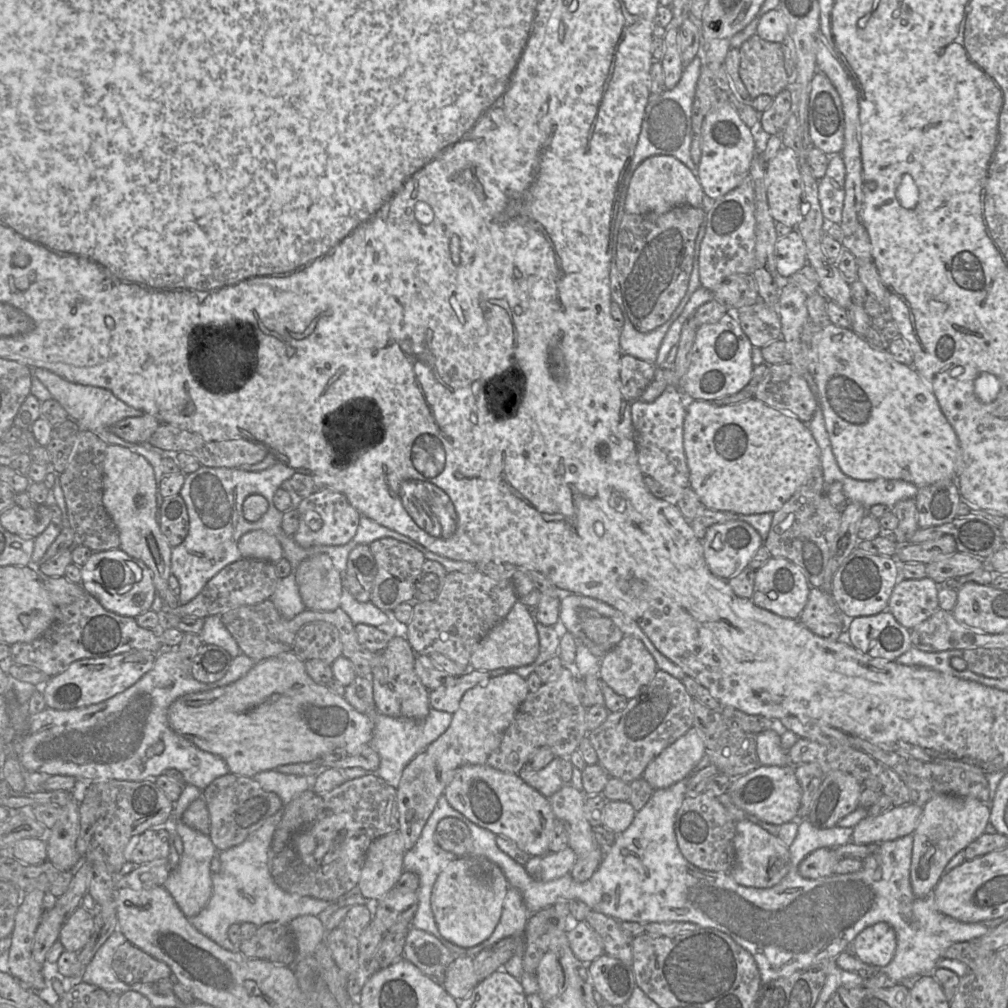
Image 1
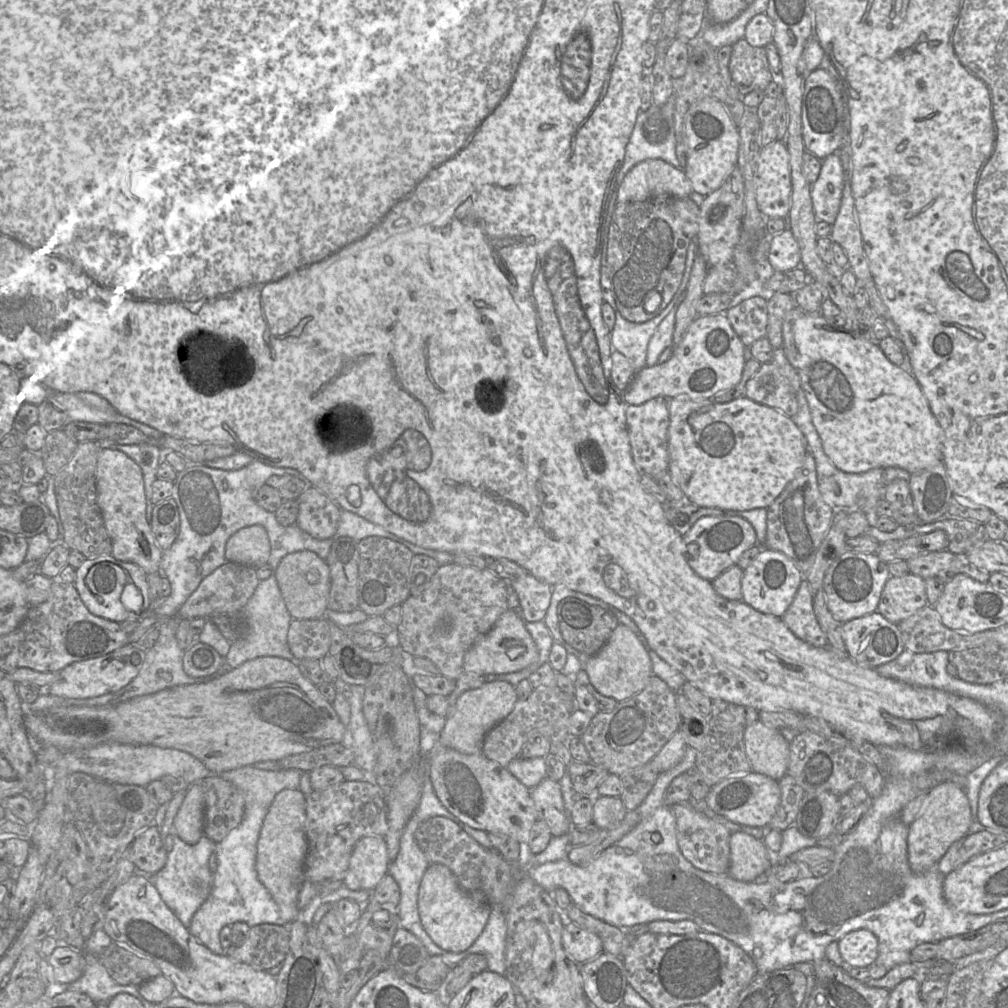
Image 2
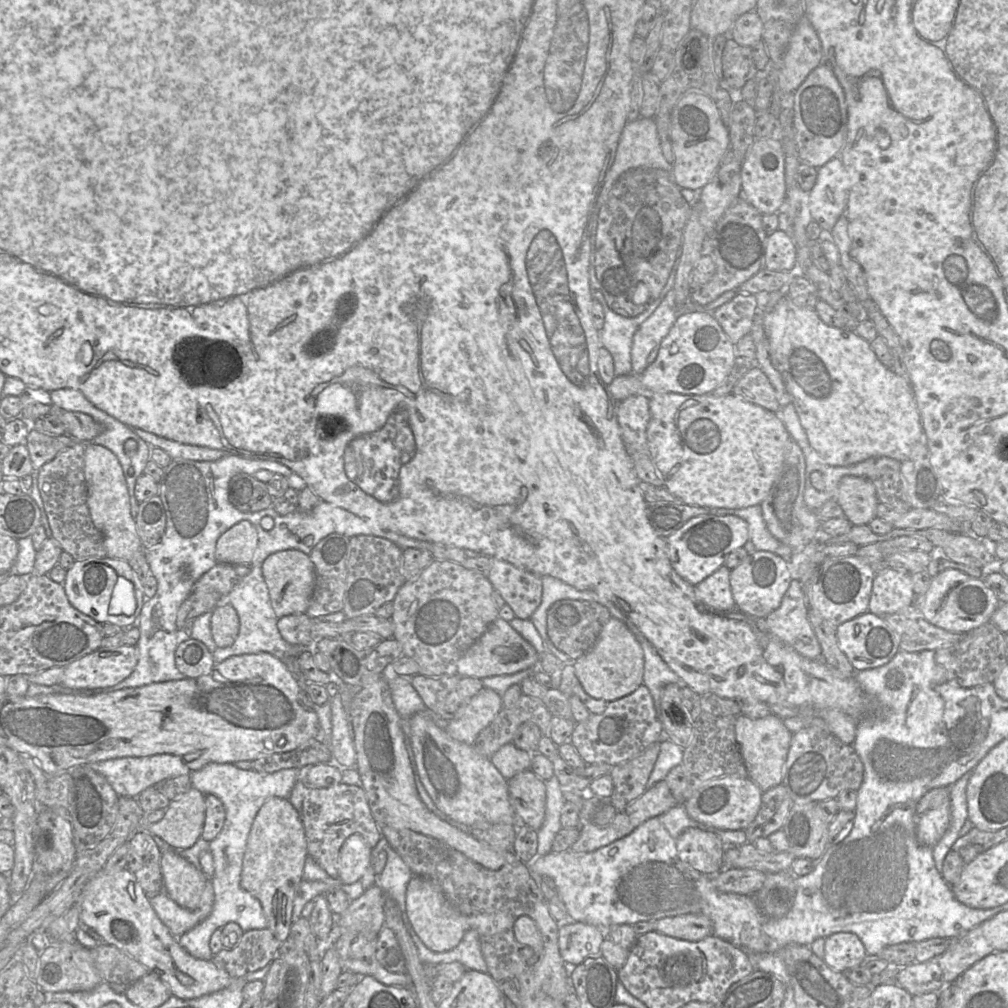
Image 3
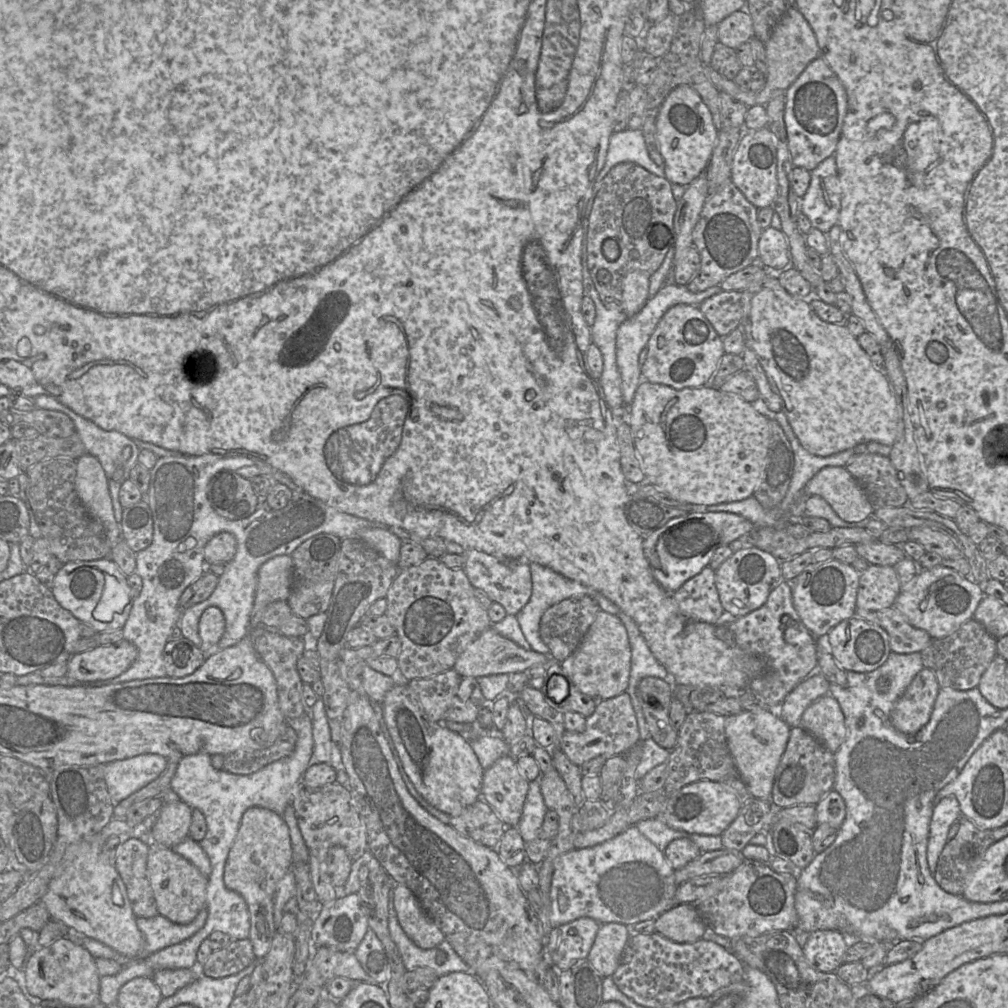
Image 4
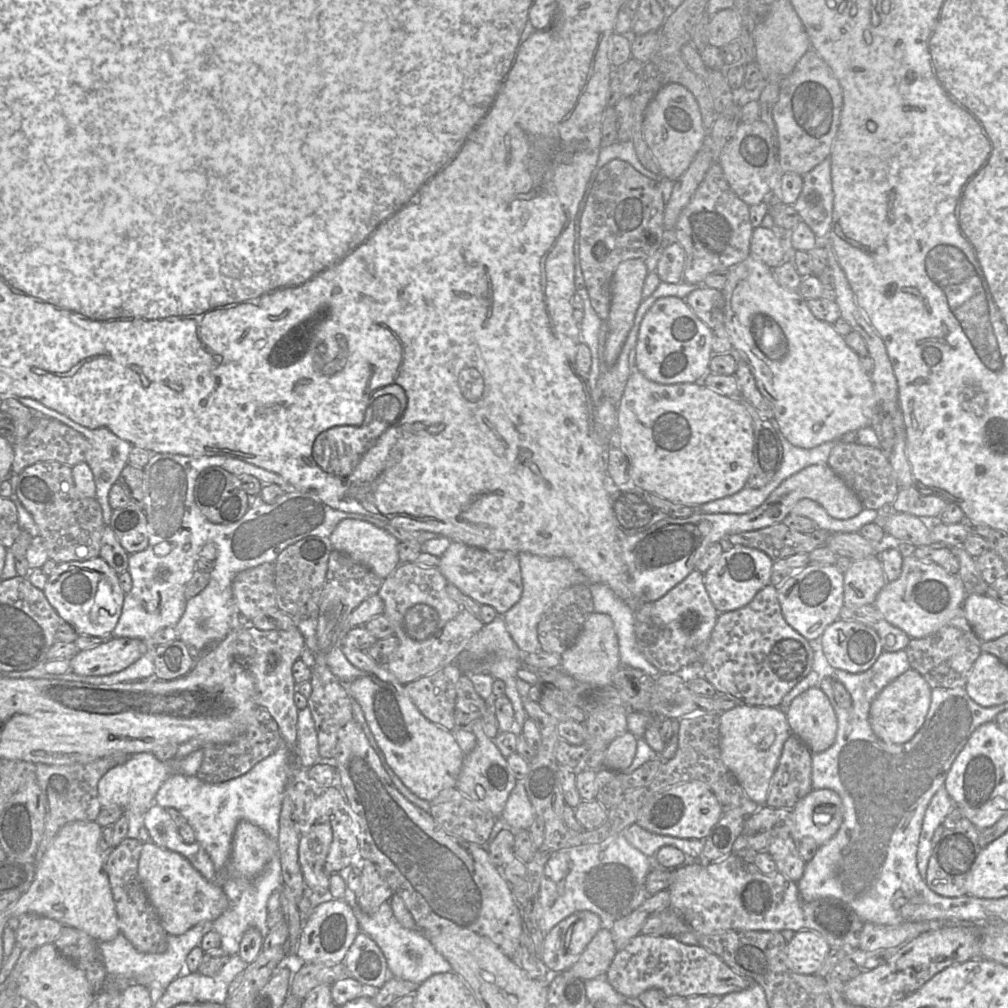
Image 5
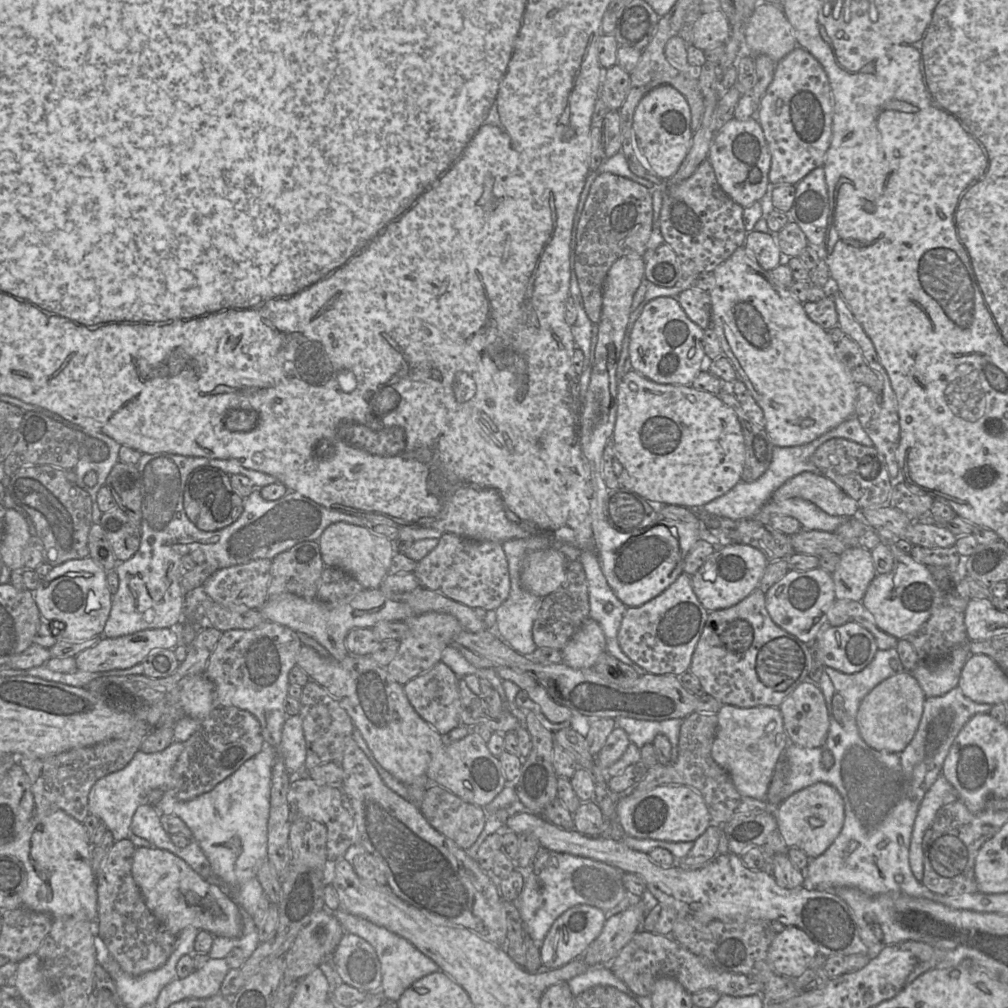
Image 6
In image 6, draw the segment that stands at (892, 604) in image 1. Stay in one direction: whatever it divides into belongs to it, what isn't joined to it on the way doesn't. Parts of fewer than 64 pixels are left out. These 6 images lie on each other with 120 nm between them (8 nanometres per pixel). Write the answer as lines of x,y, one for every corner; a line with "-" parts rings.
849,546
831,574
836,599
861,601
877,575
871,552
861,546

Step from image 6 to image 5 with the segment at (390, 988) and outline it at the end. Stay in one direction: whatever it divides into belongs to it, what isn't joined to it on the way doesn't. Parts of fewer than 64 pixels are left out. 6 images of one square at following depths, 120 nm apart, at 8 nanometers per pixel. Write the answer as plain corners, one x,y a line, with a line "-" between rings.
347,890
345,900
353,910
360,931
367,934
382,951
391,977
420,984
434,974
452,971
450,963
436,951
421,930
406,929
397,921
388,901
383,902
374,914
366,914
357,905
350,890

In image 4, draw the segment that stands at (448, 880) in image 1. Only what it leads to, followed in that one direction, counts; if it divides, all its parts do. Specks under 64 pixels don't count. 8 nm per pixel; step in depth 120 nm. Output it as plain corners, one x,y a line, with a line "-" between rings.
395,884
393,897
399,924
417,946
430,949
445,940
441,929
425,912
411,890
406,886

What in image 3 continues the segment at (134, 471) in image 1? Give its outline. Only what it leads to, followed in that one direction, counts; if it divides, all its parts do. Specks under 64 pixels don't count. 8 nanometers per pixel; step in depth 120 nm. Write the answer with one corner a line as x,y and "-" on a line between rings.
97,443
86,444
84,473
90,516
104,537
107,557
128,562
135,553
145,552
137,533
135,518
131,513
126,478
116,455

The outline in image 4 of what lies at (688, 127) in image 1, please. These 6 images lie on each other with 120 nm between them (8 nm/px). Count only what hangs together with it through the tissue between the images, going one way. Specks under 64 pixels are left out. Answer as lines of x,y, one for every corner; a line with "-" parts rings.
626,129
611,135
599,180
600,177
605,177
612,167
624,162
637,164
655,176
665,177
664,168
651,160
641,130

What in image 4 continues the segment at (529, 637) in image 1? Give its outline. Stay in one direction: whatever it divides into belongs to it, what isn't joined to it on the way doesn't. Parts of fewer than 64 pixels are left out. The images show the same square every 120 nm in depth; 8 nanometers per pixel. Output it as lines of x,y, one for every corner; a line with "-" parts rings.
492,626
482,632
457,658
454,669
462,677
481,677
494,674
526,672
535,665
549,666
555,661
551,656
525,650
515,642
501,636

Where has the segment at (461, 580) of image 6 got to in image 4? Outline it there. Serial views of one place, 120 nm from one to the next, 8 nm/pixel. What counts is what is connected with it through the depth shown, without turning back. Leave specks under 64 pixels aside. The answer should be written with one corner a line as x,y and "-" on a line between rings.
465,549
464,553
459,555
465,556
465,563
462,570
467,575
471,585
485,592
493,602
501,604
508,615
516,616
527,604
532,593
532,579
529,562
521,559
498,558
476,549

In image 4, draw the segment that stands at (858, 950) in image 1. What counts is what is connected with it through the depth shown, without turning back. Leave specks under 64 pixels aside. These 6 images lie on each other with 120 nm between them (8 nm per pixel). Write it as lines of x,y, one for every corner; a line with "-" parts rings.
816,930
802,946
808,964
821,972
834,972
844,963
848,947
859,938
848,938
837,930

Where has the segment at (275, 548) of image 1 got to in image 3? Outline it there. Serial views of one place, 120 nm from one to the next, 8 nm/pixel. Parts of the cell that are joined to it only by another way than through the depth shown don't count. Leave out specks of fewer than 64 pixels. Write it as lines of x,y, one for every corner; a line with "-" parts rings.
242,521
219,537
215,558
217,563
250,565
257,546
258,533
255,526
249,521

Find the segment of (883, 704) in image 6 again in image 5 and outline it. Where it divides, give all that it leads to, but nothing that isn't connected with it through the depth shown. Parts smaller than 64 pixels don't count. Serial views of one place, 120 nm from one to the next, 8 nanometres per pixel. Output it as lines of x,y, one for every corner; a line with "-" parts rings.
909,669
888,684
870,706
869,722
874,734
888,744
904,744
922,727
931,703
932,688
914,669

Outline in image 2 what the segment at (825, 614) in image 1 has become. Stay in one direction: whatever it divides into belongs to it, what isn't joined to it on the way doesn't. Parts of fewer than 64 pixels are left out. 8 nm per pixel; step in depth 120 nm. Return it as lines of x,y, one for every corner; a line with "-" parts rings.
806,580
801,581
792,603
780,618
805,643
817,648
828,646
827,637
814,614
812,595

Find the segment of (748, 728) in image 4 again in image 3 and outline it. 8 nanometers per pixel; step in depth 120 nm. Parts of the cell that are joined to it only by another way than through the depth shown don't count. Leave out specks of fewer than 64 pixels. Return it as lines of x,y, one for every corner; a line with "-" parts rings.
775,714
759,719
739,715
736,717
735,736
747,769
748,778
756,783
762,792
781,784
783,767
793,736
784,726
782,719

